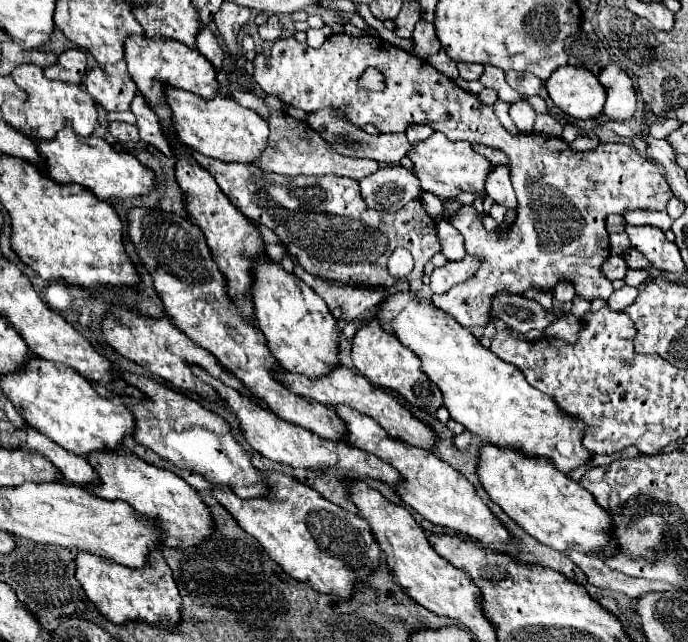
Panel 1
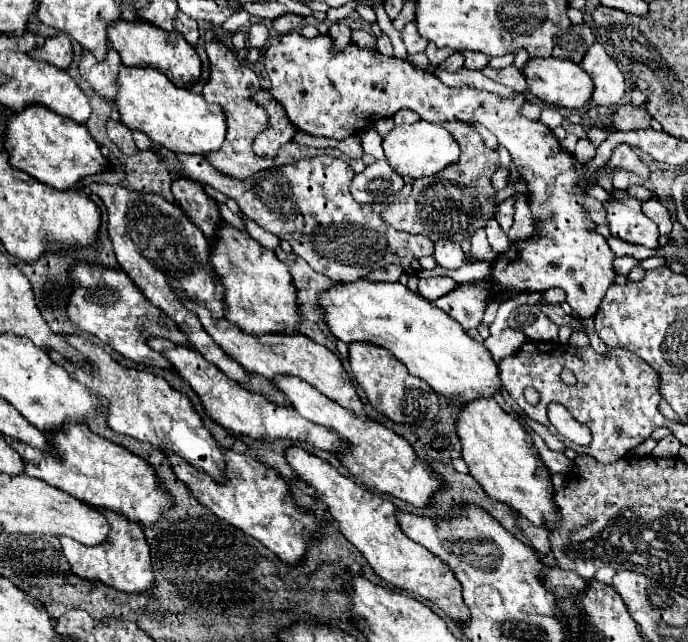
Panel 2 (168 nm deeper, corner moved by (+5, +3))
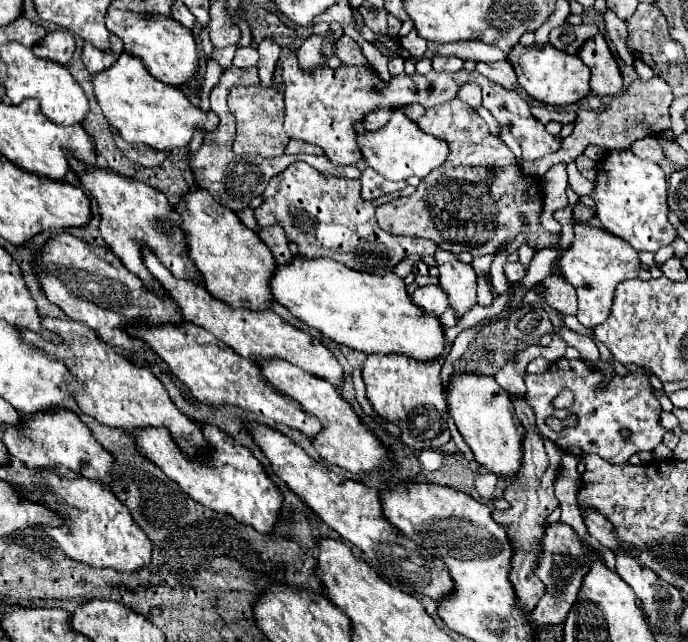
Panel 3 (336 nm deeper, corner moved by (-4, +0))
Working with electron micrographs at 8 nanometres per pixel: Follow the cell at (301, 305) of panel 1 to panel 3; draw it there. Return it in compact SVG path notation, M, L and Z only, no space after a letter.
M196 189L184 195L176 205L176 211L184 217L190 257L196 267L200 267L208 293L232 309L270 309L274 303L270 281L278 263L272 259L268 245L264 245L264 241L252 229L248 229L232 209L212 201L204 189Z

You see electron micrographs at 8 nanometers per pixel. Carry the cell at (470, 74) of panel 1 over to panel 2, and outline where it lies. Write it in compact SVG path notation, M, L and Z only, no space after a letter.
M453 54L453 56L449 56L447 60L443 60L443 62L439 64L439 68L441 68L441 70L447 70L447 72L457 72L459 68L463 68L463 56L461 56L461 54Z

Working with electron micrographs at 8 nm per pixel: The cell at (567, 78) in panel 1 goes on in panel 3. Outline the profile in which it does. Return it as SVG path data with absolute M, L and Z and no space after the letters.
M550 43L536 49L520 49L516 45L516 49L512 49L512 53L508 55L508 61L516 69L520 87L540 103L564 107L570 103L578 103L590 93L590 69L578 57L560 53Z

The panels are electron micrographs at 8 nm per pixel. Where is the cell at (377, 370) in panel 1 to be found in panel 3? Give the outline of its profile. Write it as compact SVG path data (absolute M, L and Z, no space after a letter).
M368 355L362 367L362 379L366 383L366 395L368 401L372 403L376 415L382 419L398 425L402 429L402 441L412 447L412 449L438 449L450 441L450 431L448 425L444 425L446 417L446 399L442 391L442 381L440 381L440 369L442 363L434 361L432 363L418 363L412 361L410 357L404 355Z

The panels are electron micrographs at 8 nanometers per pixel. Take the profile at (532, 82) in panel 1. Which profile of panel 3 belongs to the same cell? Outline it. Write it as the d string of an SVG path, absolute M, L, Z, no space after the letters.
M498 61L498 63L478 63L476 71L484 77L488 77L490 81L502 85L504 89L512 91L518 87L518 77L514 67L508 61Z

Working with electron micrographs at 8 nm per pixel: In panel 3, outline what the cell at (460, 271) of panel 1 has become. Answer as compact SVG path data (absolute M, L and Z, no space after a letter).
M426 285L426 287L418 287L412 293L412 301L416 305L420 305L422 309L430 311L430 313L444 313L444 309L448 307L448 295L444 293L444 289L440 285Z

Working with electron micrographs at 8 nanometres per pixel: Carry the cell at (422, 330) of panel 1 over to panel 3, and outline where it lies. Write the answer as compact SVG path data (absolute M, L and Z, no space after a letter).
M294 257L292 265L280 265L272 277L274 299L288 307L294 317L318 329L332 341L366 355L406 355L422 363L444 355L446 335L440 319L414 305L406 283L394 273L368 275L352 271L332 259Z

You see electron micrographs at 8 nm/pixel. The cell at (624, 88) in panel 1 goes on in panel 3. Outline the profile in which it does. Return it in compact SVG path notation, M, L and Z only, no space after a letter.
M598 33L596 37L588 39L584 43L584 49L580 49L578 55L592 71L590 77L590 89L594 95L600 97L610 97L610 95L618 95L624 89L624 81L622 81L622 71L614 59L614 55L610 53L606 39L602 33Z

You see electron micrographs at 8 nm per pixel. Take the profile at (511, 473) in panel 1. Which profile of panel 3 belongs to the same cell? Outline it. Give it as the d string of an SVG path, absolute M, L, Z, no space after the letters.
M462 373L452 377L446 401L458 431L474 453L474 459L484 465L490 473L506 481L516 481L524 461L524 429L514 415L514 405L508 393L494 381L494 377Z

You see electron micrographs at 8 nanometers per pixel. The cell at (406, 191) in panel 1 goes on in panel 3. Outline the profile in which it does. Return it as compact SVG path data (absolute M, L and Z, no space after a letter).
M370 167L362 173L360 181L362 181L362 197L364 197L366 201L374 201L374 199L378 199L378 197L382 197L382 195L388 195L388 193L392 193L392 191L398 191L398 189L402 189L402 187L406 185L406 183L386 181L384 177L380 177L380 173L376 173L376 171L370 169Z

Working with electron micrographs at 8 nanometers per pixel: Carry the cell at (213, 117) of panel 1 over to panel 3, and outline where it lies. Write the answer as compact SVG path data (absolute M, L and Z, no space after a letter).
M122 53L110 69L94 75L94 93L110 125L120 131L124 141L134 145L148 145L158 151L186 149L196 131L206 135L220 125L220 117L212 109L200 109L178 87L152 77L142 61L128 53Z

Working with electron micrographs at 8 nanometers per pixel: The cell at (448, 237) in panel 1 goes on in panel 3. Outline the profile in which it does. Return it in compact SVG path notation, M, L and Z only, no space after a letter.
M438 250L435 254L439 269L439 285L448 293L450 305L464 315L476 305L476 273L470 265L460 263L452 253Z

